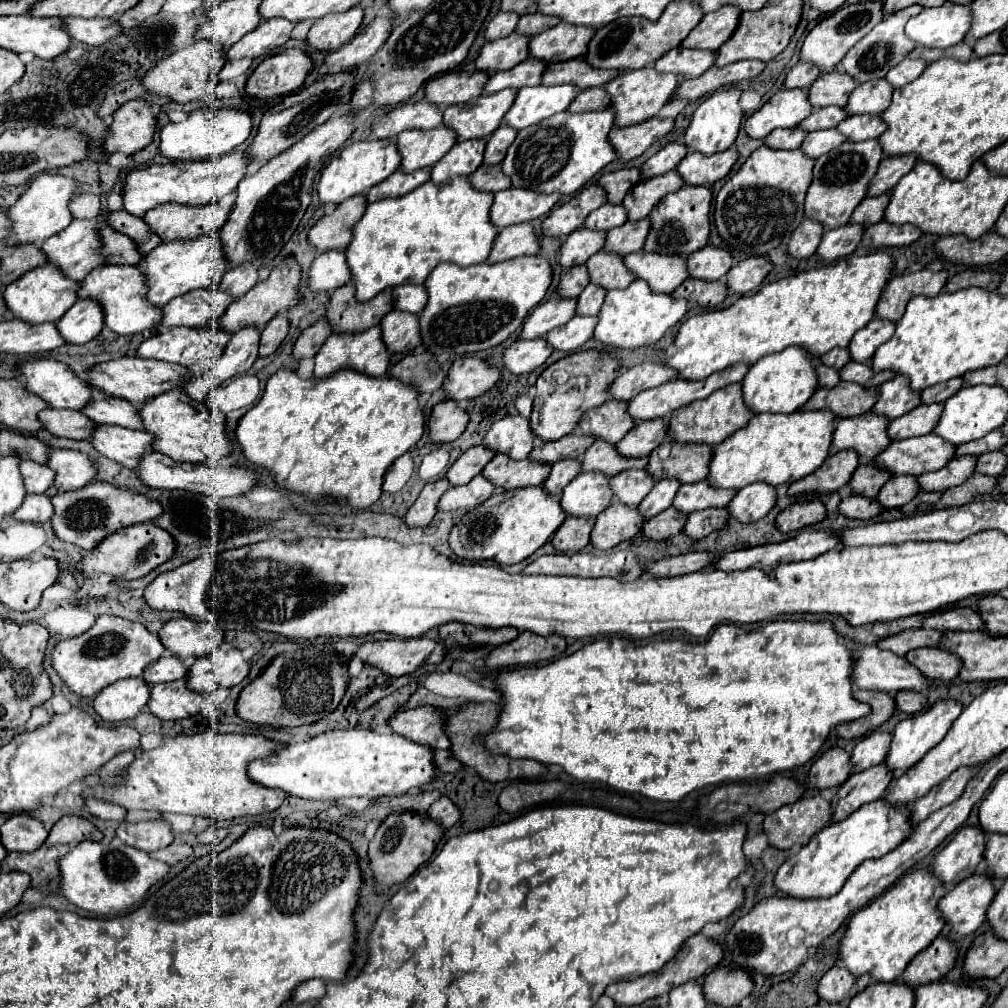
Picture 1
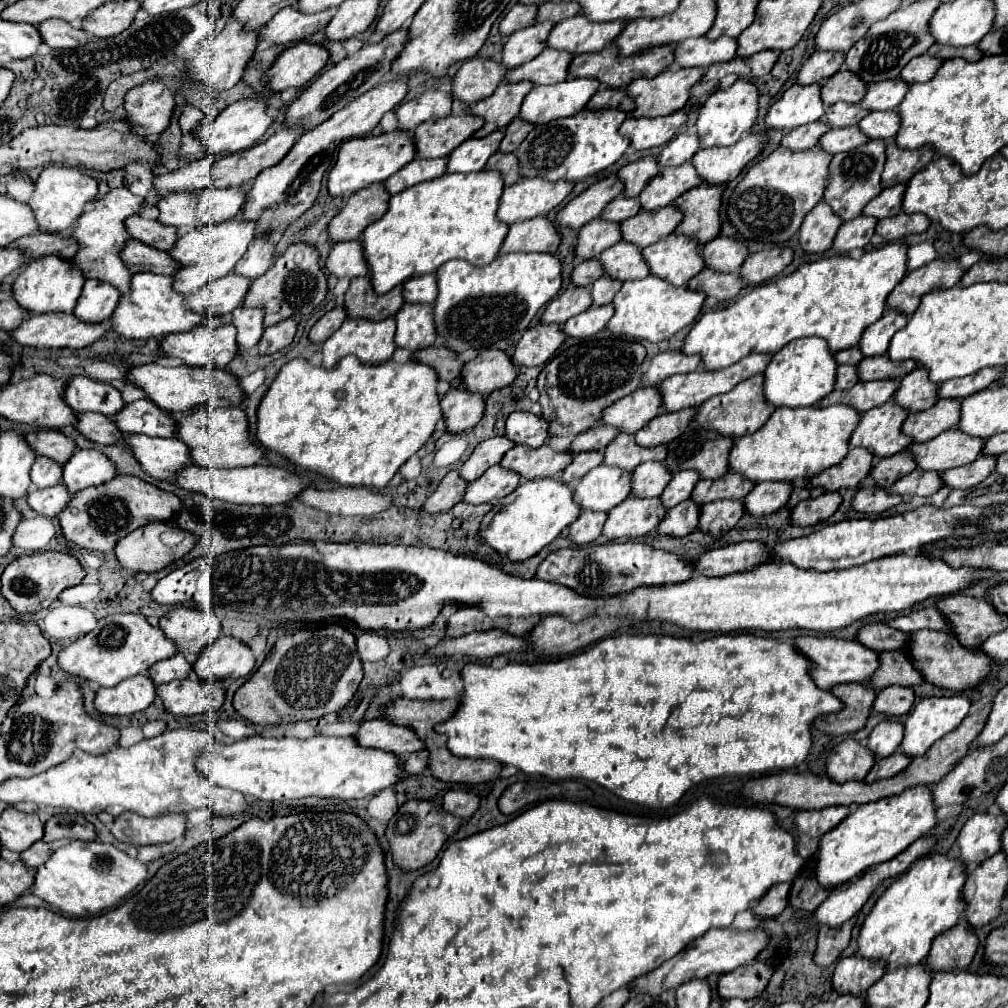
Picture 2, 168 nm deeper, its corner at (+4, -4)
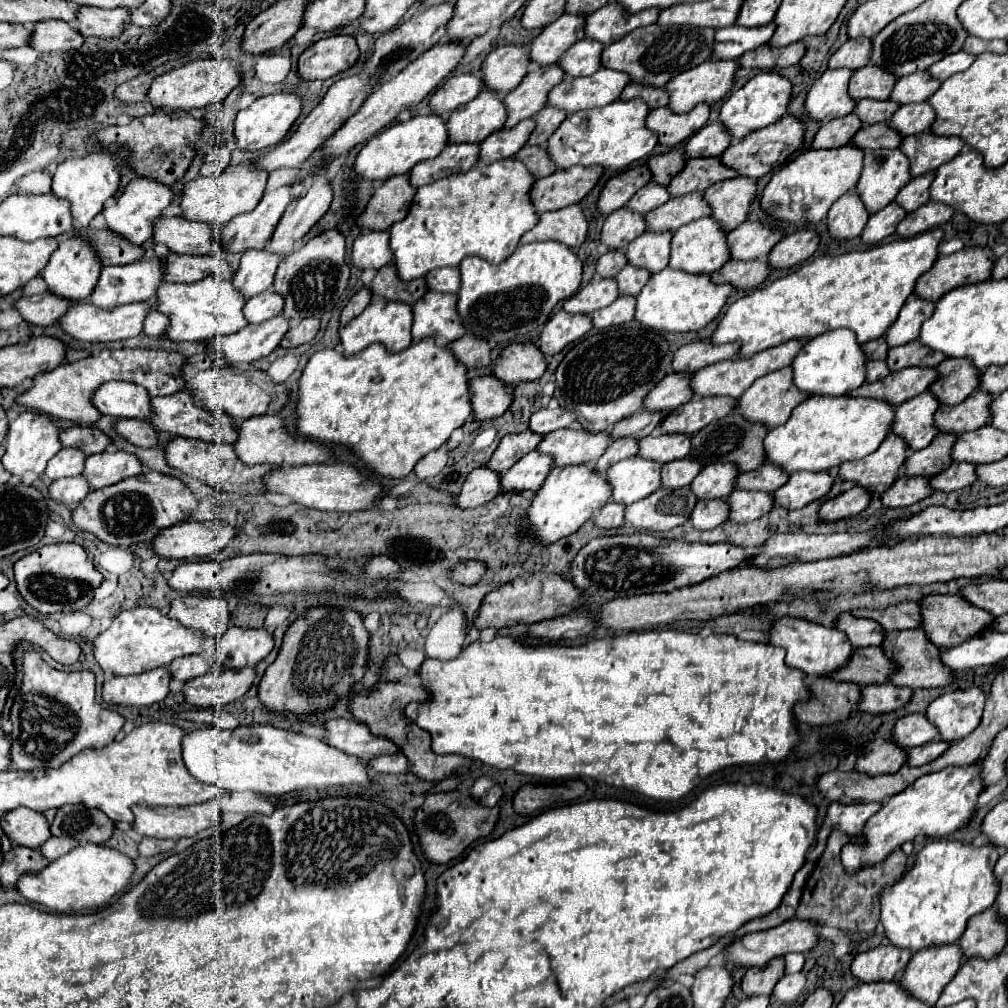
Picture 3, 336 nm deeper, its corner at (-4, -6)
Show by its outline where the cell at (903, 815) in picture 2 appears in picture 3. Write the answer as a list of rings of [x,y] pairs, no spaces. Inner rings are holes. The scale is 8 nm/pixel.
[[[979,763],[969,767],[947,767],[937,773],[929,773],[919,777],[905,791],[893,795],[885,801],[863,827],[863,845],[847,843],[841,849],[841,861],[847,873],[855,873],[863,867],[871,867],[875,863],[885,861],[895,849],[903,843],[913,841],[915,837],[943,837],[951,835],[955,829],[963,827],[973,813],[977,795],[983,791],[983,783],[979,781]]]

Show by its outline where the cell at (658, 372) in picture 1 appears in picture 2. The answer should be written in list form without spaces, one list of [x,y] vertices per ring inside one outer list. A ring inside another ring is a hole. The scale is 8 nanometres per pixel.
[[[683,351],[659,353],[651,359],[651,367],[643,377],[643,385],[657,385],[671,375],[695,371],[699,369],[699,365],[701,365],[699,355],[685,355]]]

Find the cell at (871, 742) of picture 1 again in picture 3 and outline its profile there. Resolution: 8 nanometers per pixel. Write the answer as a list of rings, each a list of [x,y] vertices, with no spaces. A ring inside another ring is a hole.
[[[923,713],[905,715],[893,727],[893,743],[901,749],[925,745],[937,737],[939,737],[939,731],[923,717]]]

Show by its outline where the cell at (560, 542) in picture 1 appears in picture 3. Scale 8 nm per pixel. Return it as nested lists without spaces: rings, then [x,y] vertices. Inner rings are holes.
[[[607,503],[601,507],[601,511],[593,517],[593,523],[599,527],[599,529],[605,529],[605,531],[613,531],[617,527],[623,525],[623,511],[625,511],[625,505],[615,505],[615,503]]]

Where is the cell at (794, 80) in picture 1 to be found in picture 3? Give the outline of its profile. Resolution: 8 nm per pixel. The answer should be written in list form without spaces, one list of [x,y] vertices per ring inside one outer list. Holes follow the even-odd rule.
[[[849,39],[845,41],[829,59],[827,67],[829,69],[859,69],[869,63],[869,53],[871,53],[871,39]]]

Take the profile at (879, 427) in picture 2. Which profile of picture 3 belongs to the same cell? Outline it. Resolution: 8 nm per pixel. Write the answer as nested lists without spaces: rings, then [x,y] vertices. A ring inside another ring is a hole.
[[[927,391],[895,407],[895,419],[891,431],[897,433],[911,451],[923,449],[937,435],[933,425],[933,413],[939,407],[933,395]]]

